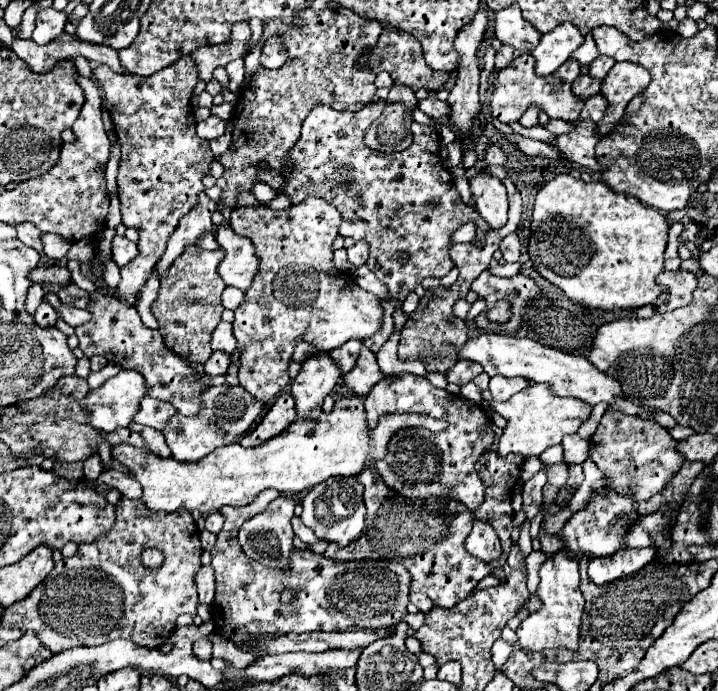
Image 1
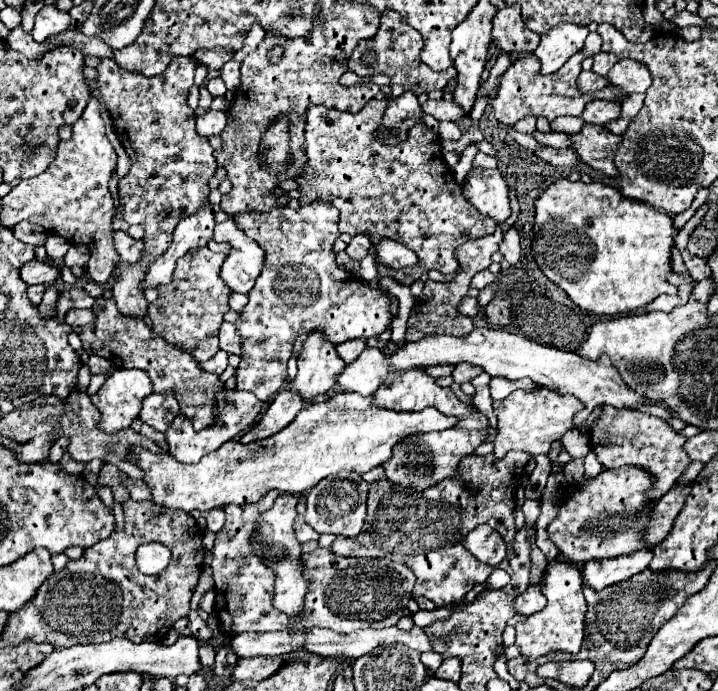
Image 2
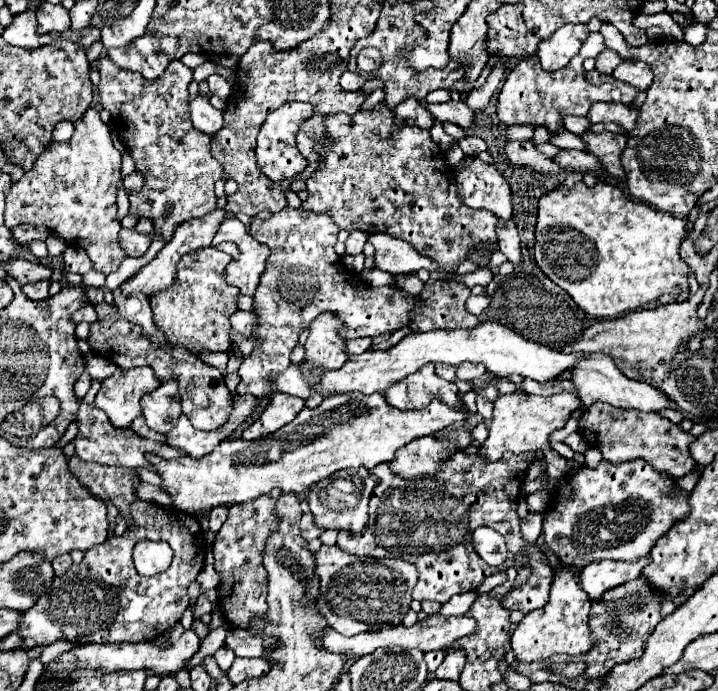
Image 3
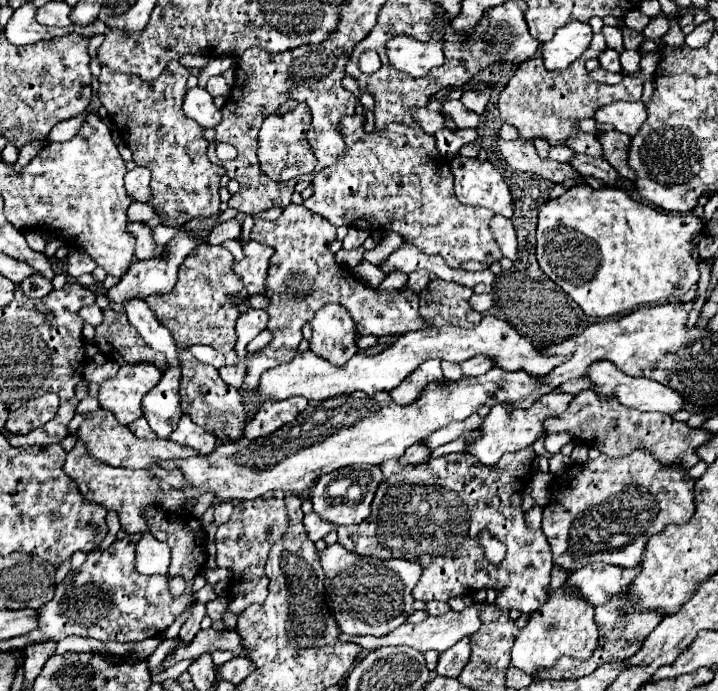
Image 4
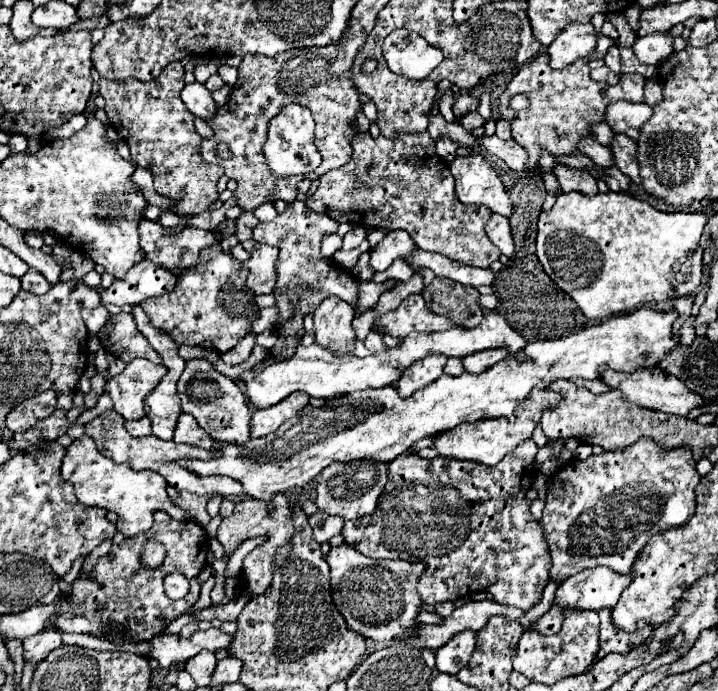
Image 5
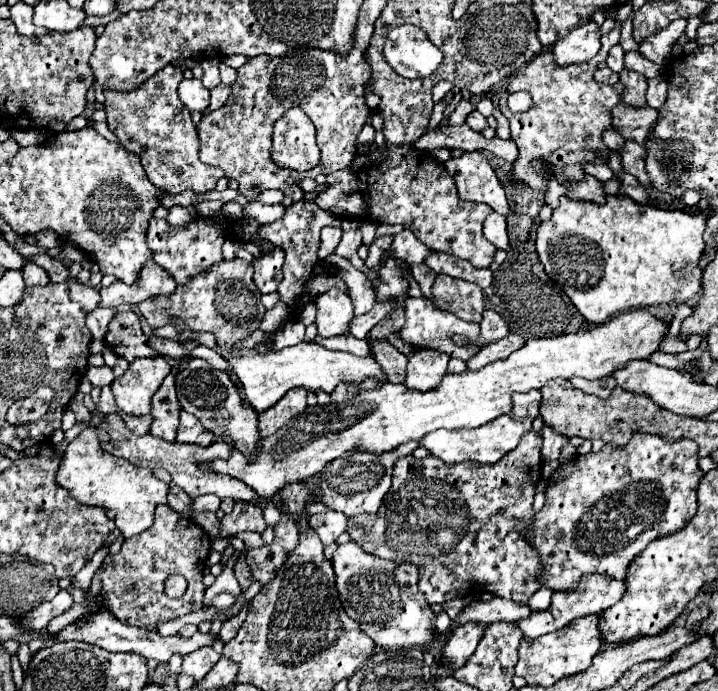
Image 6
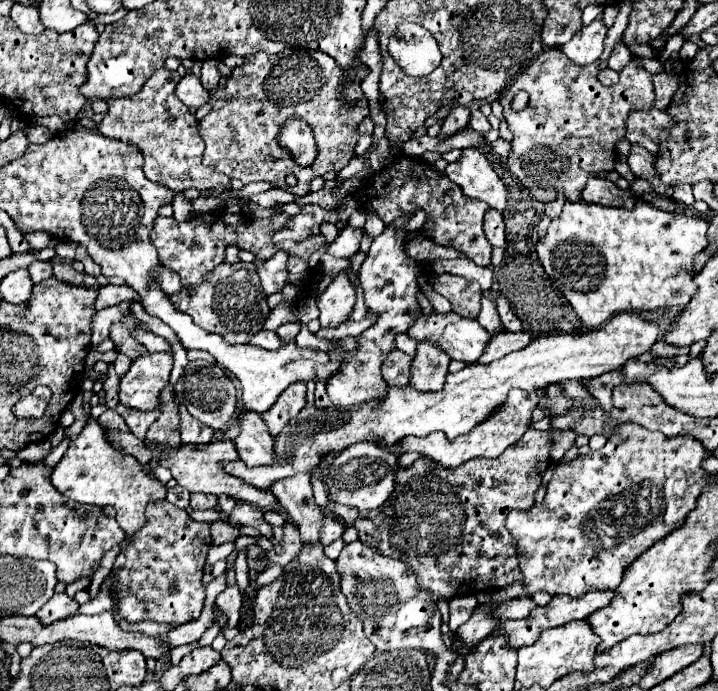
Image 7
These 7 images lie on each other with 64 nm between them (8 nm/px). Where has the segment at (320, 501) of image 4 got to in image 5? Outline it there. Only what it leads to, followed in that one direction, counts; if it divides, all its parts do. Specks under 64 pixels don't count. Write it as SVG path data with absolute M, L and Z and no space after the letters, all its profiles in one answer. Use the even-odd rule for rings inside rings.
M352 460L352 464L330 464L318 478L316 506L320 512L342 516L344 520L356 520L376 510L376 502L388 484L388 462Z

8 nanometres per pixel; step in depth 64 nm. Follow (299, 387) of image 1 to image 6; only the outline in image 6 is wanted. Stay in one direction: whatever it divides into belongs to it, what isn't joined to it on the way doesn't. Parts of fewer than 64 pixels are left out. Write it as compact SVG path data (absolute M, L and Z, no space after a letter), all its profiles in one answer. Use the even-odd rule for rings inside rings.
M332 288L324 292L322 296L316 298L316 306L318 306L316 324L318 324L320 336L328 338L328 336L348 334L348 322L354 318L352 314L354 306L346 290Z

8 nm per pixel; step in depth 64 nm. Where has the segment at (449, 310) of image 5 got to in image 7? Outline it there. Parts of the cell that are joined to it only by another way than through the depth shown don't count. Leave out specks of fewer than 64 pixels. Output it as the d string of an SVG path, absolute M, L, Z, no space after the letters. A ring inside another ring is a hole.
M440 274L434 282L434 290L442 294L450 304L452 310L464 318L476 318L480 312L480 284L472 280L464 280L462 276Z

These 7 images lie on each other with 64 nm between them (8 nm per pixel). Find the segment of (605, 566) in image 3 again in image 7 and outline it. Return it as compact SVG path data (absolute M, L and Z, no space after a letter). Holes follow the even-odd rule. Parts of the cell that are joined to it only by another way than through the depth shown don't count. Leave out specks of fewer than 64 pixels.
M612 590L588 592L588 594L580 596L580 598L554 596L548 606L538 606L538 608L534 608L534 610L530 612L530 616L524 618L524 620L504 620L504 622L500 622L500 634L508 640L508 646L514 648L514 650L518 650L518 648L522 648L522 646L530 646L530 644L536 642L536 638L538 638L544 630L554 628L554 626L564 626L566 622L572 622L572 620L582 620L582 618L586 618L588 614L596 612L598 608L604 608L606 604L610 604L612 596L614 596Z

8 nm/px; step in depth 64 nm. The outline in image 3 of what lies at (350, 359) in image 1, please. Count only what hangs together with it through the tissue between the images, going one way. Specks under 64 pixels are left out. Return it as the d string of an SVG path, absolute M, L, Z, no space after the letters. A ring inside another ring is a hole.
M356 338L356 340L350 340L346 346L348 346L348 354L360 354L364 352L366 348L370 348L372 340L370 338Z

